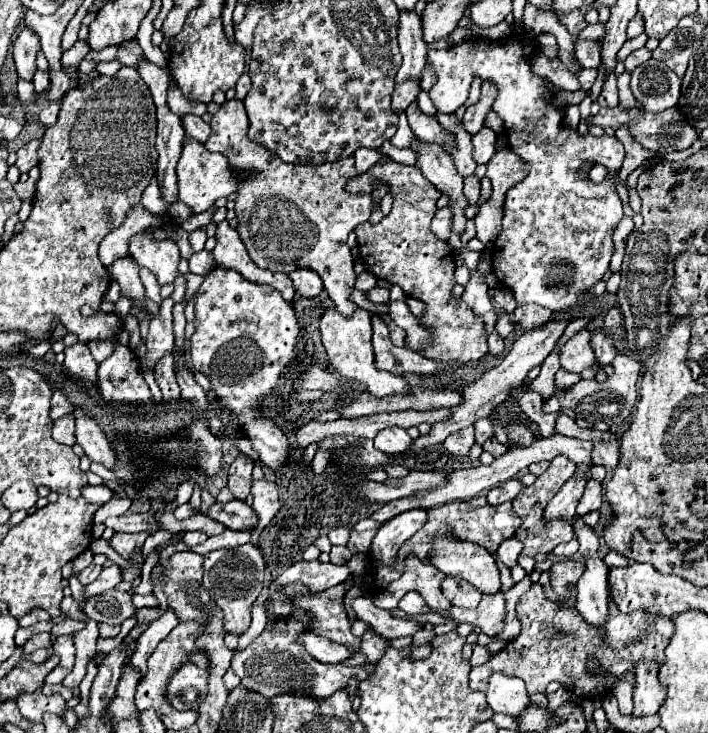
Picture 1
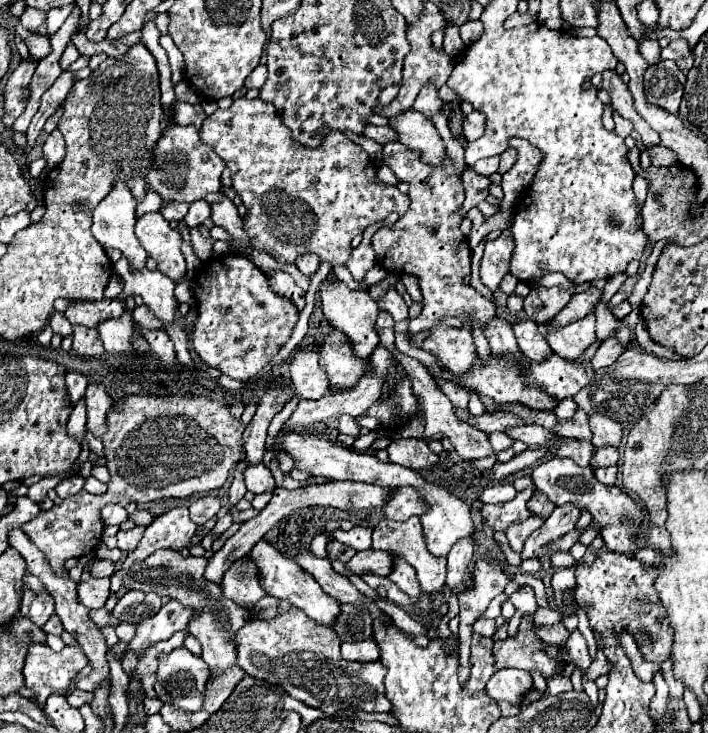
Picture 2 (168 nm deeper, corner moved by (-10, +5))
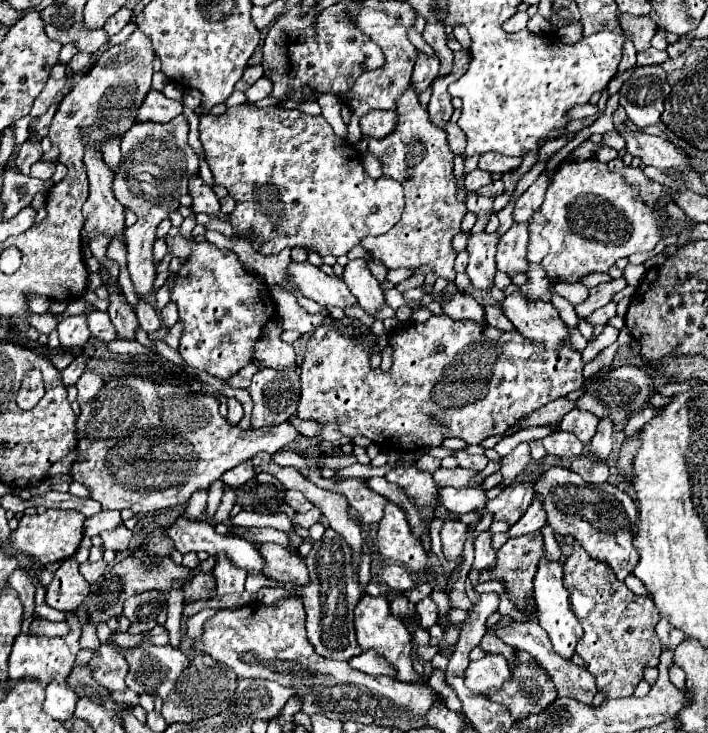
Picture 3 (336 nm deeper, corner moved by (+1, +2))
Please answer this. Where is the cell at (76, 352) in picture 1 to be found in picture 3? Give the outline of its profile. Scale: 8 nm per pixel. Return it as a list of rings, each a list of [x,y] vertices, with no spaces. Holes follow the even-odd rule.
[[[86,314],[64,318],[56,326],[56,330],[60,334],[60,346],[66,348],[66,350],[70,350],[70,348],[82,348],[88,342],[88,338],[90,338]]]

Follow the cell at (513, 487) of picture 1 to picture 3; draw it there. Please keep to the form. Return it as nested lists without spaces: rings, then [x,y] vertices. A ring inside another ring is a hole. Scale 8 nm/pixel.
[[[440,488],[438,498],[446,510],[458,514],[482,510],[486,504],[486,492],[482,488]]]

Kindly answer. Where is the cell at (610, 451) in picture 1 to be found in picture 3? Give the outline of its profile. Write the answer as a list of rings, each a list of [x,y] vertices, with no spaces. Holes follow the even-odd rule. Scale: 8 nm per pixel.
[[[578,408],[570,410],[560,422],[560,428],[576,434],[582,444],[588,444],[592,440],[592,436],[596,434],[596,426],[598,426],[598,416]]]

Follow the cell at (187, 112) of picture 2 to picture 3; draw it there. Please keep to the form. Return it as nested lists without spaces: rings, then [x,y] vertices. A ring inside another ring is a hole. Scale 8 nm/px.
[[[154,88],[144,98],[144,104],[140,106],[140,112],[136,114],[138,120],[154,120],[154,122],[168,122],[182,114],[182,104],[176,100],[166,98],[162,92],[156,92]]]

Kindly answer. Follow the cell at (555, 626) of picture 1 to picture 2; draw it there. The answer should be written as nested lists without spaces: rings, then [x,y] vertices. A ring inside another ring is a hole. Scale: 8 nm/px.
[[[529,613],[521,619],[515,637],[495,641],[493,657],[497,671],[505,667],[515,667],[529,673],[539,671],[545,679],[551,679],[559,673],[559,667],[565,665],[565,661],[555,659],[545,651],[547,643],[533,631],[533,615],[535,613]]]

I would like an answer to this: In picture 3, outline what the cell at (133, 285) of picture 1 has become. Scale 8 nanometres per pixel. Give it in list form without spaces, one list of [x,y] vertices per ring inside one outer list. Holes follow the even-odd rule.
[[[86,148],[84,166],[88,172],[90,194],[84,202],[82,214],[86,218],[88,238],[106,234],[110,238],[122,236],[124,232],[124,208],[112,194],[114,172],[104,164],[102,154],[96,148]]]

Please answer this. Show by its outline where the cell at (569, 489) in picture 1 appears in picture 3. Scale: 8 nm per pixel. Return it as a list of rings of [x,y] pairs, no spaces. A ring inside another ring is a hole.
[[[542,532],[536,534],[526,534],[526,536],[518,536],[518,538],[510,538],[500,550],[498,550],[498,562],[494,568],[488,568],[484,572],[480,572],[480,582],[488,582],[488,580],[498,580],[504,584],[506,592],[510,594],[512,604],[528,614],[528,602],[532,600],[532,580],[536,574],[536,566],[540,556],[544,554],[544,540],[542,540]]]

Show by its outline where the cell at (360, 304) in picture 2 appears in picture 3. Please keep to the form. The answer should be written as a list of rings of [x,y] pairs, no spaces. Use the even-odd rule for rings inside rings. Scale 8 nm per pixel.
[[[290,262],[286,268],[286,274],[288,274],[288,280],[284,284],[278,284],[286,292],[292,292],[292,288],[296,288],[298,294],[326,308],[334,308],[334,306],[348,308],[358,304],[356,296],[352,296],[352,292],[348,290],[342,278],[328,276],[320,268],[312,266],[310,262],[304,262],[304,264]]]

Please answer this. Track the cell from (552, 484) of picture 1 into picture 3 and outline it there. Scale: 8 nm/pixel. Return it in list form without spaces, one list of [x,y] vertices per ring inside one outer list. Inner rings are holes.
[[[564,430],[552,432],[548,438],[542,440],[542,444],[548,454],[560,456],[560,458],[578,458],[584,452],[584,446],[580,444],[580,440]]]

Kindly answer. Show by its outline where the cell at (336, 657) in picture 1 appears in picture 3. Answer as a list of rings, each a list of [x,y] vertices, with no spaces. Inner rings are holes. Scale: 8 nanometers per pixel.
[[[368,650],[368,652],[362,652],[360,656],[352,658],[348,662],[352,668],[364,672],[364,674],[370,674],[370,676],[388,676],[388,678],[396,678],[396,668],[392,668],[392,664],[388,664],[382,656],[378,656],[376,652]]]

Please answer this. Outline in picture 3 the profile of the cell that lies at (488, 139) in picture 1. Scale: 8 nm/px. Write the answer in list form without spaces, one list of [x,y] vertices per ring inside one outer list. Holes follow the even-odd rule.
[[[472,170],[472,172],[468,172],[466,174],[466,180],[464,180],[464,188],[468,190],[468,192],[476,192],[476,190],[480,190],[482,186],[486,186],[486,184],[490,184],[492,182],[492,178],[490,178],[490,174],[488,172],[484,172],[484,170]]]

